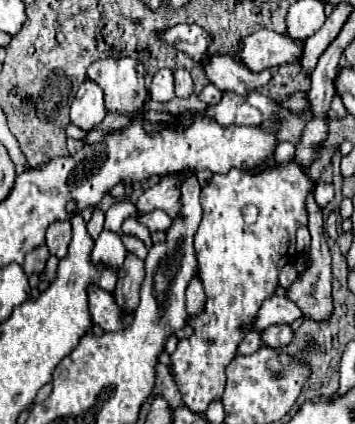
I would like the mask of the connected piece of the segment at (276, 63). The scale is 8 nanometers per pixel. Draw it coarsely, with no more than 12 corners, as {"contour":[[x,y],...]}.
{"contour":[[260,29],[238,59],[260,73],[298,63],[304,41]]}

